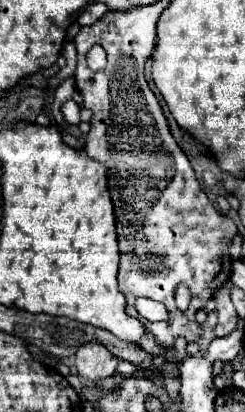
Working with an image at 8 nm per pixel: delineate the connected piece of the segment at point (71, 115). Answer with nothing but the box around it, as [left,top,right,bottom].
[62,100,80,124]

